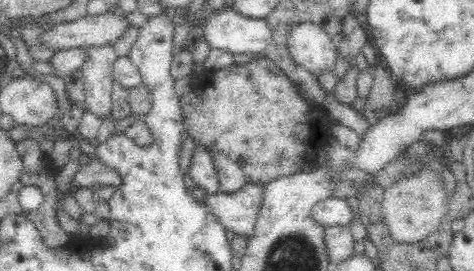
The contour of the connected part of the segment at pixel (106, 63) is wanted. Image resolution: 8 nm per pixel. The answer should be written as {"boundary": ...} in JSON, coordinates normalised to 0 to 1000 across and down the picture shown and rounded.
{"boundary":[[[238,170],[192,173],[186,181],[186,225],[177,262],[181,410],[203,424],[211,443],[234,439],[236,306],[230,258],[249,210]]]}

